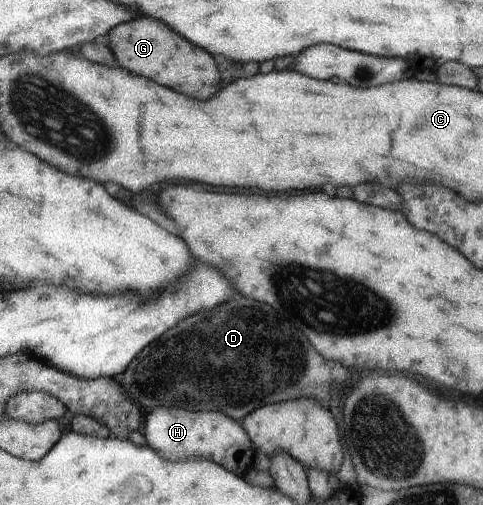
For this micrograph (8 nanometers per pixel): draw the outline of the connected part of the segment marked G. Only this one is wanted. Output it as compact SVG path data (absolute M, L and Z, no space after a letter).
M134 17L134 21L114 26L107 36L108 49L114 53L116 61L132 73L144 75L160 85L178 89L178 93L198 99L206 99L214 91L222 89L222 69L218 69L218 57L214 57L214 53L206 53L206 49L198 49L158 19Z

